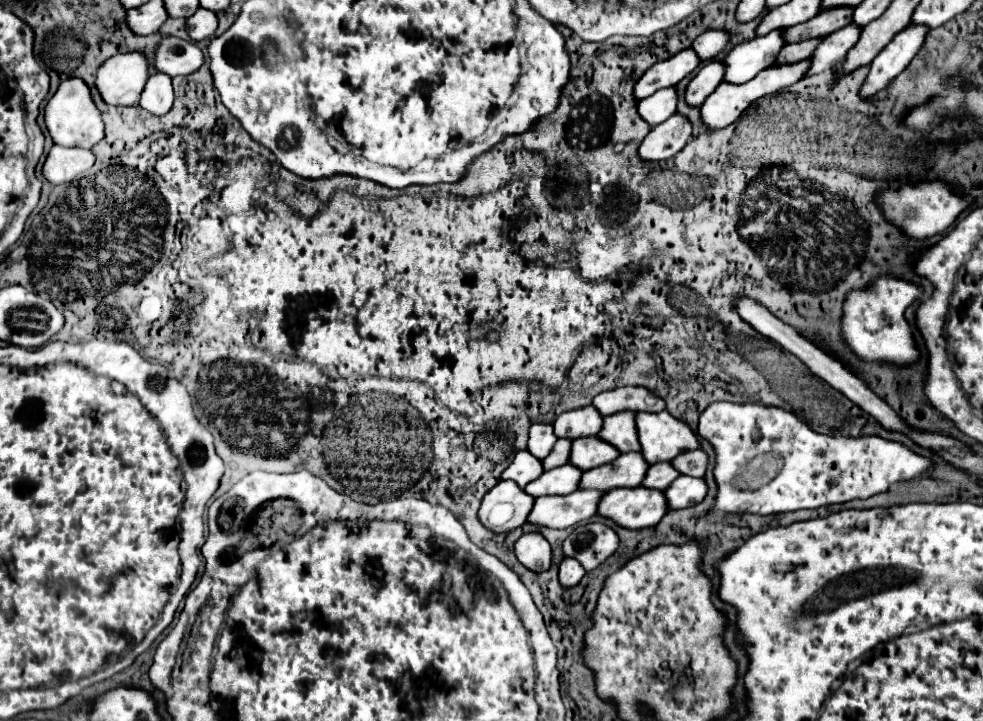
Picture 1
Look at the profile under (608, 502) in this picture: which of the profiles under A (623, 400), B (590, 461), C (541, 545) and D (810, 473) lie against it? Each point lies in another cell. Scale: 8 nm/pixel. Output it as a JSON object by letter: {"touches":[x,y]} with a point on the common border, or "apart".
{"A":"apart","B":"apart","C":"apart","D":"apart"}

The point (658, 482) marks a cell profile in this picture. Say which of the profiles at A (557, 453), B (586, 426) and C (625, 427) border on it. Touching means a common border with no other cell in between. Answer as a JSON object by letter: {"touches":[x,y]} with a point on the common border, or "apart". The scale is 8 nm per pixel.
{"A":"apart","B":"apart","C":"apart"}

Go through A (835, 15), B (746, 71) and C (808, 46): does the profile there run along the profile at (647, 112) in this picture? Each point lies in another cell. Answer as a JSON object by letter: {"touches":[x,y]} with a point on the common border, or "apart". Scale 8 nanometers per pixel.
{"A":"apart","B":"apart","C":"apart"}

